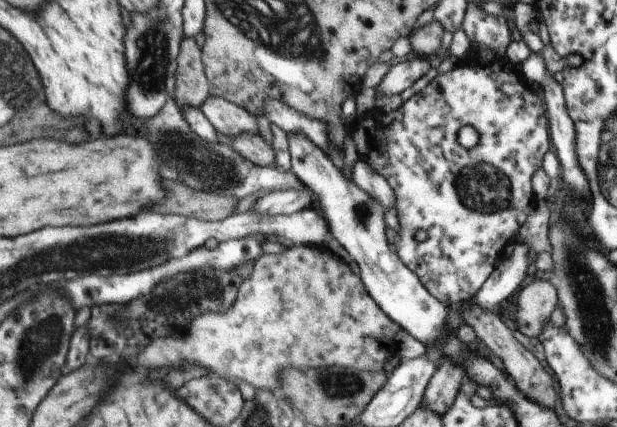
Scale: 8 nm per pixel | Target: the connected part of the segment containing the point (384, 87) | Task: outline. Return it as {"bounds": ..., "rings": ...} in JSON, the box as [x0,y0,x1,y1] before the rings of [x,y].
{"bounds":[373,57,435,97],"rings":[[[412,57],[412,59],[391,65],[380,83],[373,88],[374,97],[378,97],[378,95],[384,95],[384,97],[386,95],[400,95],[402,91],[420,79],[435,62],[434,58]]]}

